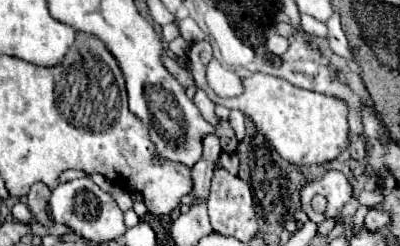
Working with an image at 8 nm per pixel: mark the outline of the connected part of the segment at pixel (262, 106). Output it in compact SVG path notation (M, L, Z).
M201 40L193 42L187 54L187 66L195 78L195 84L215 102L227 108L237 108L249 116L257 130L273 144L279 156L295 166L315 166L335 160L349 144L349 126L347 126L347 106L339 98L327 98L325 94L315 94L309 90L299 90L283 78L255 72L243 80L243 94L237 98L219 98L205 80L205 68L211 60L211 44Z

